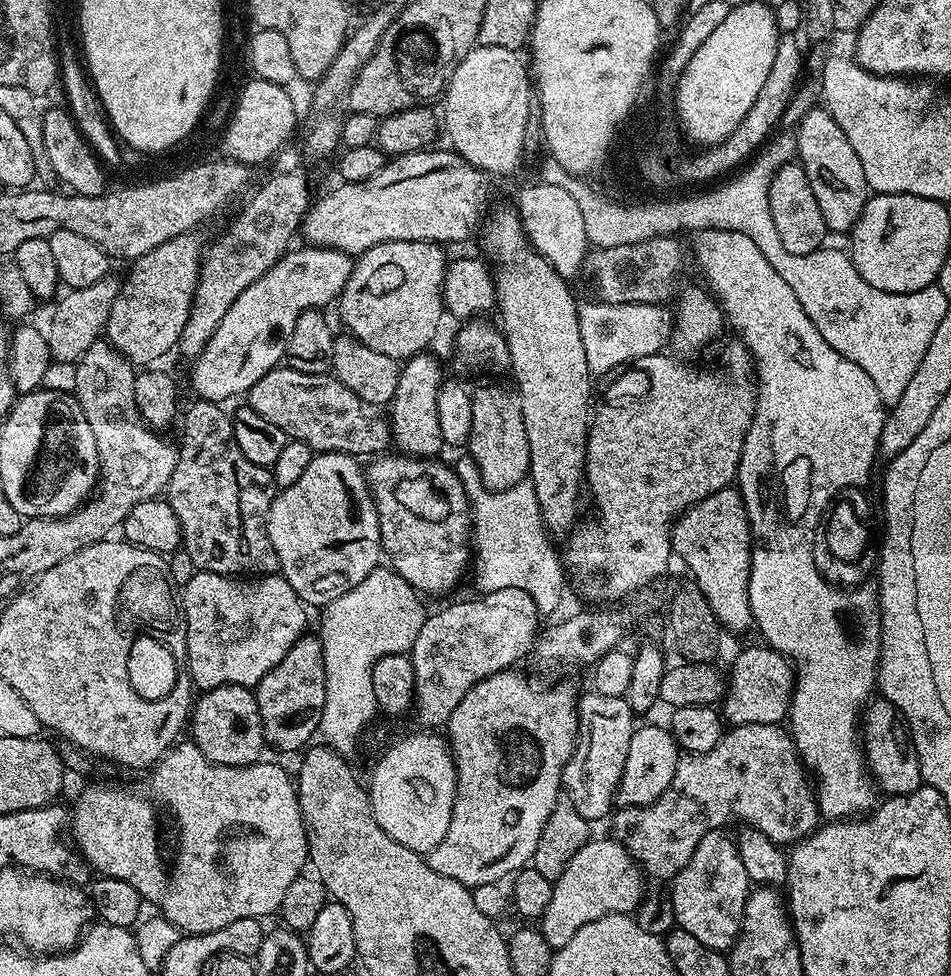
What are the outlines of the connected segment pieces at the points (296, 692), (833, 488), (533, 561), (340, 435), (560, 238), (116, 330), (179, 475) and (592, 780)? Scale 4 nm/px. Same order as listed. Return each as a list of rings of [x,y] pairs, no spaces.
[[[305,634],[298,642],[294,642],[286,658],[282,658],[282,662],[274,666],[274,670],[261,678],[254,691],[265,741],[271,747],[273,744],[280,752],[299,753],[309,743],[307,740],[312,735],[317,735],[322,718],[323,699],[326,696],[323,646],[320,644],[319,635]]]
[[[698,228],[691,233],[691,236],[692,248],[690,244],[690,252],[691,255],[692,252],[696,255],[696,264],[700,267],[701,274],[704,275],[705,282],[703,281],[703,283],[710,289],[711,295],[719,304],[727,323],[731,327],[733,324],[740,331],[741,337],[739,336],[739,339],[751,352],[756,369],[758,383],[756,387],[756,413],[744,439],[742,454],[740,455],[740,471],[738,473],[738,479],[740,479],[738,491],[744,498],[750,526],[753,530],[758,529],[759,535],[760,532],[764,535],[764,540],[757,539],[752,545],[752,569],[748,579],[748,601],[752,611],[752,624],[764,635],[763,643],[775,652],[780,653],[781,656],[786,657],[794,669],[792,702],[788,706],[787,719],[792,720],[790,735],[793,744],[796,745],[797,753],[809,769],[816,768],[816,776],[820,779],[820,789],[817,787],[814,795],[818,801],[821,817],[828,822],[856,818],[867,813],[878,800],[877,789],[870,783],[870,773],[866,767],[862,747],[862,732],[858,725],[861,723],[862,713],[873,695],[871,692],[874,692],[878,684],[878,660],[876,655],[880,653],[879,607],[874,604],[872,604],[872,607],[866,607],[846,602],[836,606],[832,605],[838,603],[839,600],[846,599],[848,594],[852,598],[858,598],[862,592],[856,588],[858,586],[852,586],[848,589],[842,586],[833,588],[833,585],[829,584],[814,566],[814,550],[812,547],[816,541],[816,530],[829,511],[830,501],[834,498],[834,494],[838,494],[843,488],[864,488],[867,485],[868,475],[872,472],[872,463],[878,460],[880,435],[884,425],[886,405],[878,394],[878,390],[874,390],[874,382],[870,382],[870,374],[866,374],[866,370],[862,370],[862,366],[854,366],[854,362],[850,362],[850,358],[842,358],[842,354],[838,354],[838,350],[834,350],[830,346],[830,342],[826,342],[826,338],[822,338],[822,334],[818,334],[818,326],[814,326],[814,322],[810,322],[810,318],[806,314],[806,310],[802,310],[802,302],[798,302],[794,290],[790,286],[786,286],[786,282],[782,282],[782,274],[778,274],[778,270],[774,270],[774,266],[770,266],[770,262],[766,262],[766,258],[758,250],[758,246],[754,246],[754,242],[750,242],[750,238],[746,238],[746,234],[738,234],[721,228]]]
[[[470,458],[455,461],[456,473],[464,483],[472,510],[472,539],[474,541],[474,572],[481,593],[513,588],[524,590],[534,598],[541,614],[552,612],[564,596],[564,576],[561,559],[547,540],[549,529],[540,513],[538,498],[531,479],[519,480],[501,492],[485,488],[478,466]]]
[[[277,366],[246,393],[247,407],[253,408],[266,422],[274,422],[289,440],[306,442],[313,453],[338,452],[365,458],[387,451],[391,425],[378,414],[379,409],[358,398],[349,387],[333,375],[306,374],[295,366]]]
[[[536,182],[519,194],[516,209],[532,247],[542,253],[564,279],[578,276],[590,248],[578,202],[560,186]]]
[[[195,231],[184,232],[181,236],[162,242],[145,256],[139,256],[131,265],[128,277],[119,285],[119,292],[114,298],[106,327],[106,340],[116,348],[129,362],[136,366],[152,366],[155,360],[160,360],[171,348],[175,349],[180,342],[180,335],[186,326],[186,318],[190,318],[192,299],[200,281],[200,265],[202,263],[202,248]]]
[[[193,399],[188,409],[183,409],[184,433],[178,439],[174,474],[170,474],[166,489],[169,506],[178,514],[182,530],[182,551],[190,554],[190,562],[202,572],[233,578],[259,578],[280,572],[278,554],[268,537],[268,511],[274,495],[274,481],[269,469],[258,466],[238,450],[234,438],[232,417],[214,400]]]
[[[588,690],[577,699],[579,730],[576,747],[563,768],[561,787],[574,806],[574,810],[590,822],[607,819],[613,809],[626,756],[629,754],[630,738],[636,729],[635,715],[625,697],[607,697]]]

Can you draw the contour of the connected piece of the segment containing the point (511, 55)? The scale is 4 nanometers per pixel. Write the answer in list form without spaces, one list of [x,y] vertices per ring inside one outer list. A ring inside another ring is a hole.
[[[476,45],[455,68],[442,98],[442,101],[444,100],[442,126],[443,129],[445,126],[450,138],[451,144],[449,145],[468,164],[474,165],[490,176],[494,174],[506,176],[519,166],[521,160],[524,160],[525,121],[528,102],[533,93],[529,67],[525,59],[523,62],[519,56],[517,51],[507,50],[505,47]]]

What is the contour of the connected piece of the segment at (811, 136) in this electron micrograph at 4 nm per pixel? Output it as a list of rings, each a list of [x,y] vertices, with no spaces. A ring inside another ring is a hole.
[[[823,106],[812,108],[800,120],[800,137],[794,140],[794,148],[798,153],[799,163],[804,165],[806,178],[810,178],[810,190],[814,190],[814,198],[818,198],[818,210],[822,210],[822,218],[826,222],[829,233],[844,232],[851,233],[855,228],[862,210],[868,205],[870,189],[866,182],[866,174],[862,174],[862,162],[858,162],[858,154],[854,154],[854,146],[842,134],[838,122],[829,114],[828,109]]]

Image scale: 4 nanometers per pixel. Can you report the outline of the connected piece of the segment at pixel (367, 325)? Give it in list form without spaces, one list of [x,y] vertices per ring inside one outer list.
[[[391,240],[390,242],[382,242],[378,246],[374,246],[355,257],[350,278],[338,297],[340,320],[348,327],[345,328],[347,335],[353,336],[355,340],[361,340],[366,346],[370,346],[370,350],[378,350],[378,354],[386,354],[390,359],[397,362],[403,362],[408,357],[417,356],[420,352],[425,351],[429,347],[428,343],[435,338],[436,331],[440,328],[440,319],[445,319],[446,316],[444,306],[444,274],[448,270],[450,260],[449,257],[444,257],[444,252],[445,249],[434,242],[426,242],[425,240]]]

